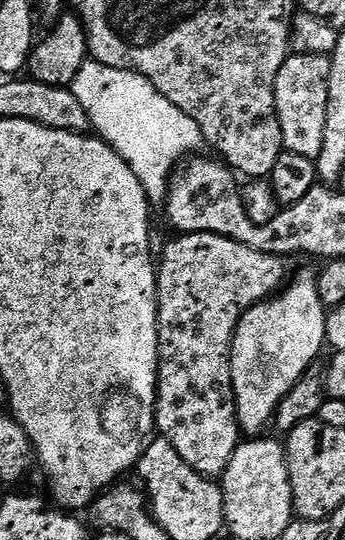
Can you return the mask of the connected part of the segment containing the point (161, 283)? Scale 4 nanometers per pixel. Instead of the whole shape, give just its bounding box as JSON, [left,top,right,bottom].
[155,231,289,477]

